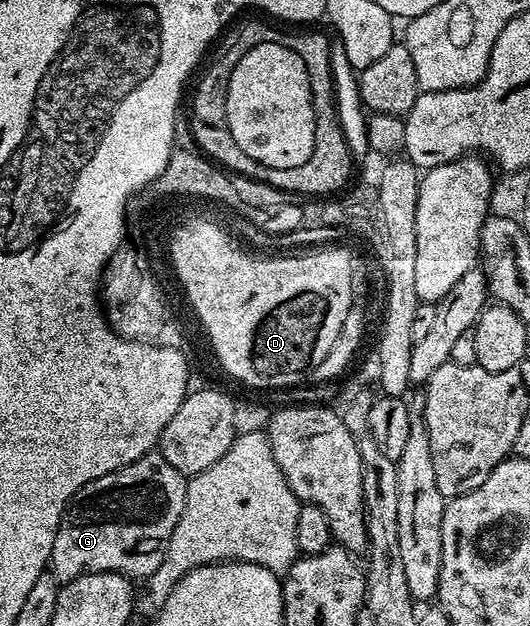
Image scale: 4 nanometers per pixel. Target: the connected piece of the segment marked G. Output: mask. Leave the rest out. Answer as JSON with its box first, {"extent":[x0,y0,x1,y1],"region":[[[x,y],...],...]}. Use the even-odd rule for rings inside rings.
{"extent":[49,451,188,583],"region":[[[158,451],[149,452],[141,459],[129,463],[109,475],[101,475],[101,479],[93,479],[89,483],[85,483],[85,487],[81,487],[75,493],[73,500],[68,503],[67,510],[63,513],[61,523],[57,527],[57,535],[53,539],[53,551],[51,552],[49,569],[55,580],[60,583],[66,583],[77,579],[81,575],[89,575],[90,573],[125,573],[132,579],[138,579],[138,577],[140,577],[140,579],[146,579],[150,577],[153,571],[157,571],[157,567],[161,567],[161,559],[165,555],[167,544],[173,535],[173,527],[177,527],[177,519],[181,519],[181,511],[185,511],[187,483],[188,478],[184,476],[184,474],[178,473],[177,470],[163,458],[163,454]]]}

